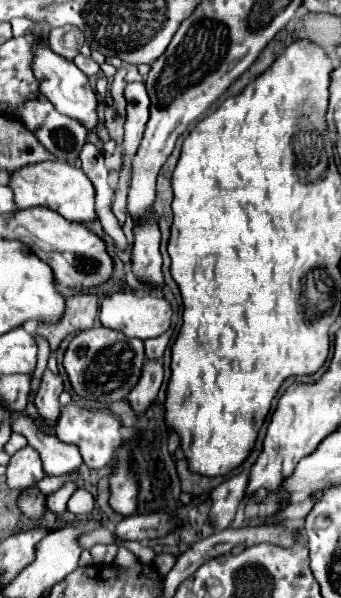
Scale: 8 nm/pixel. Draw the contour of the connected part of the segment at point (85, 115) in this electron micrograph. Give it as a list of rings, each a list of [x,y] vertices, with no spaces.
[[[43,40],[35,44],[35,60],[31,60],[35,76],[39,76],[41,84],[41,94],[65,116],[71,116],[79,122],[83,122],[87,128],[93,128],[97,124],[97,98],[95,90],[91,88],[87,76],[71,62],[65,60],[63,56],[55,54]]]

